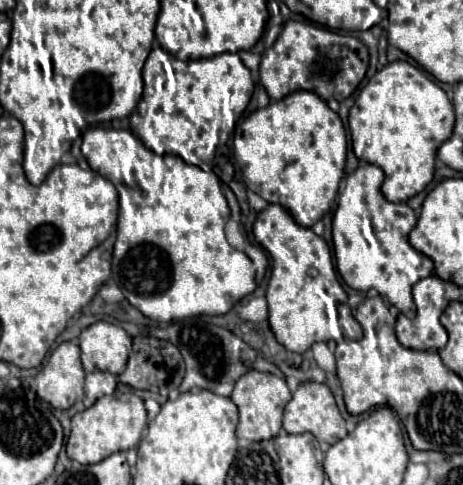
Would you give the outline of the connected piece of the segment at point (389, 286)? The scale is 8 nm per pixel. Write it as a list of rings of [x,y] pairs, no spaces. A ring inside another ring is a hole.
[[[362,165],[346,179],[346,187],[338,197],[338,207],[332,220],[332,242],[336,269],[343,282],[356,291],[376,289],[382,297],[388,299],[398,311],[402,311],[408,319],[414,319],[416,307],[412,301],[412,285],[422,277],[434,273],[432,261],[416,251],[408,243],[408,235],[416,225],[416,213],[406,203],[390,203],[384,199],[380,187],[384,181],[384,171],[376,165]]]

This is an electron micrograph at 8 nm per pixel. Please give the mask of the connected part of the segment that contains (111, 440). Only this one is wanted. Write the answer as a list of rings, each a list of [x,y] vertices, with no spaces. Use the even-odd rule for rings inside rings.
[[[134,393],[104,395],[90,409],[84,409],[82,413],[76,413],[72,417],[72,433],[66,443],[66,453],[72,461],[78,461],[82,465],[100,463],[112,453],[136,447],[142,439],[146,421],[148,421],[146,407],[138,395]]]

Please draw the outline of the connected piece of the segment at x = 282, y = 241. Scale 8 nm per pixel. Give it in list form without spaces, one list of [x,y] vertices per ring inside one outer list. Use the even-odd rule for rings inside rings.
[[[268,205],[262,213],[258,213],[256,223],[254,223],[254,237],[256,241],[264,247],[271,258],[272,267],[270,281],[268,281],[268,291],[266,291],[266,301],[270,309],[270,327],[278,339],[280,345],[284,345],[288,351],[294,353],[304,353],[310,349],[312,343],[316,341],[334,340],[336,347],[338,343],[346,339],[361,339],[363,331],[360,324],[352,315],[348,305],[348,295],[338,282],[337,273],[332,265],[332,255],[330,247],[322,237],[318,237],[312,229],[298,225],[290,213],[282,205]]]

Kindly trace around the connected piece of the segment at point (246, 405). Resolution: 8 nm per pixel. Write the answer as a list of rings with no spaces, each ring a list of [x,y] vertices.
[[[250,369],[244,373],[234,387],[232,401],[240,409],[240,423],[236,429],[236,437],[246,439],[246,441],[264,441],[270,437],[276,437],[278,431],[282,429],[282,411],[286,403],[290,401],[292,393],[286,387],[286,381],[282,377],[276,377],[272,373],[260,373],[256,369]]]

